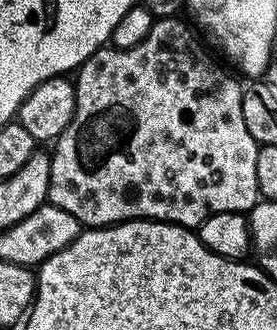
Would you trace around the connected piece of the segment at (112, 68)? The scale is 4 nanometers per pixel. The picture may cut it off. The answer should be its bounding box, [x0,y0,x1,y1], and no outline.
[47,18,261,230]

